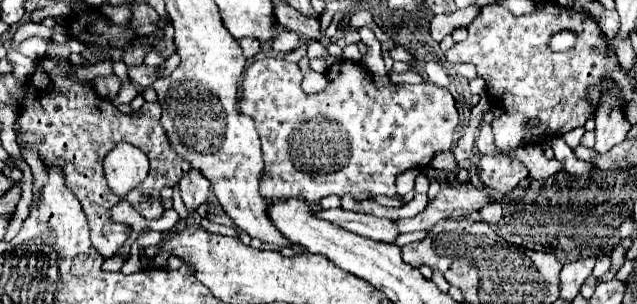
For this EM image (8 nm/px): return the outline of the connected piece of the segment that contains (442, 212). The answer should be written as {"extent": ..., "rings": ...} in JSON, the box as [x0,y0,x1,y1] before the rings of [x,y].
{"extent":[396,186,496,234],"rings":[[[452,186],[452,188],[440,190],[438,198],[428,202],[428,206],[418,216],[402,218],[396,224],[402,234],[414,232],[414,230],[432,230],[432,226],[444,218],[450,218],[450,220],[462,218],[492,202],[496,202],[496,198],[488,190]]]}

